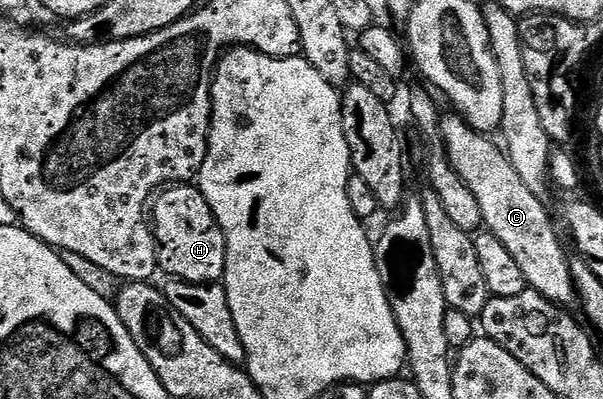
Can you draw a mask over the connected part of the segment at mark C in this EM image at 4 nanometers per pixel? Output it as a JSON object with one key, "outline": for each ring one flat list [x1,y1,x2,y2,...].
{"outline":[[458,114,444,115,441,120,441,139,444,148,447,150,447,156,451,159,451,165,465,178,465,186,473,190,473,195,477,197,477,202,481,205,481,214,486,231,491,232,501,242,505,242,505,250,513,254,517,261,517,266,521,266,521,274,525,274,527,286,530,291,539,292,547,300,560,306,571,306,576,303,575,283,571,281,571,266,569,256,563,253,563,244,559,241,559,236,555,233,555,224,551,221,551,216,547,213,547,204,538,200,521,182,521,177,517,175,517,170,513,170,511,161,508,160,506,151,494,139,488,138,484,133,474,132,468,126,467,121]]}

